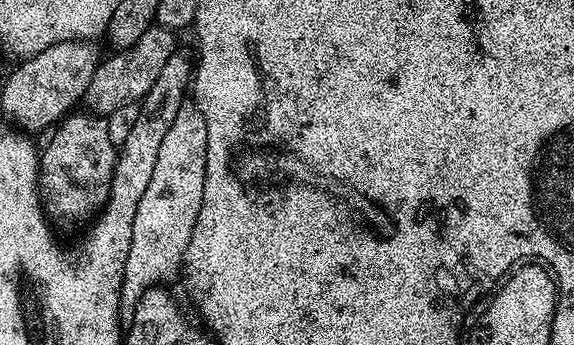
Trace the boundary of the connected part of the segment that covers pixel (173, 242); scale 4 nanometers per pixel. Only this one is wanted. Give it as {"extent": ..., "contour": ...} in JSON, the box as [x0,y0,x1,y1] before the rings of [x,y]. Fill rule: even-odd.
{"extent":[121,106,207,305],"contour":[[[189,106],[175,114],[175,122],[171,122],[163,146],[159,146],[155,171],[151,173],[151,186],[147,186],[143,198],[139,198],[139,210],[135,210],[131,250],[127,254],[121,283],[122,305],[136,305],[150,288],[164,285],[164,280],[182,271],[185,251],[203,202],[206,150],[207,122],[198,108]]]}

